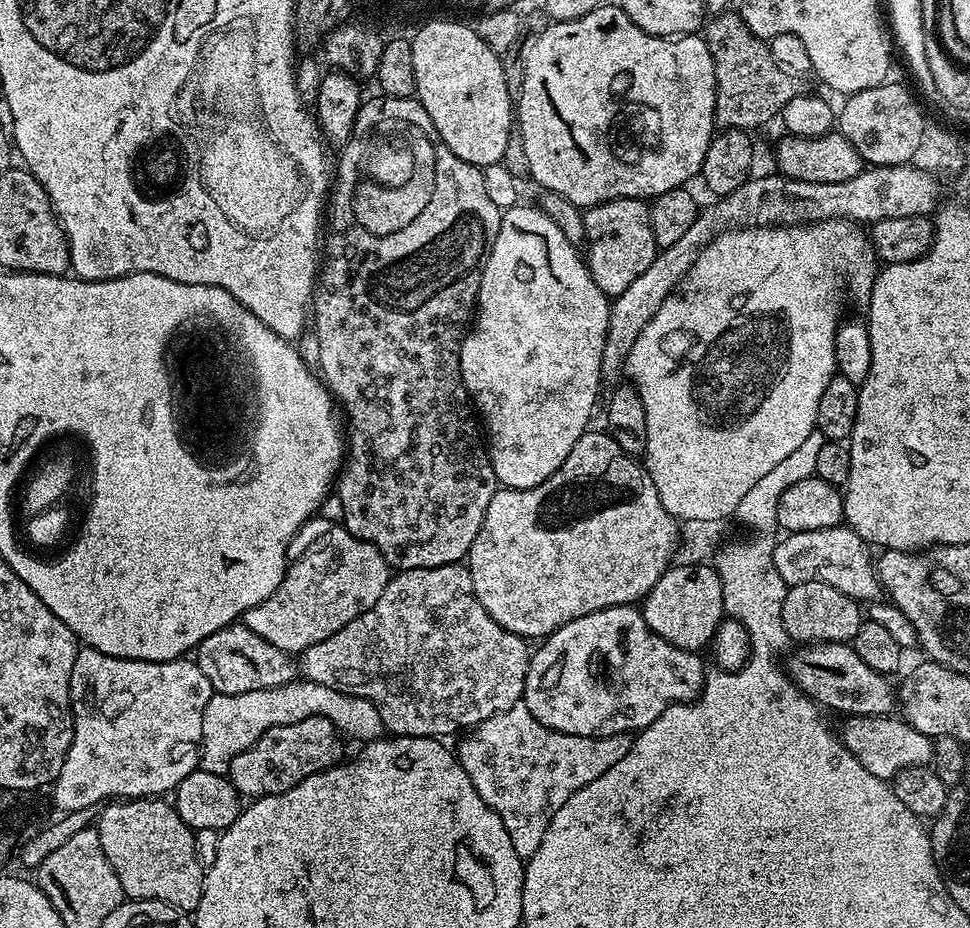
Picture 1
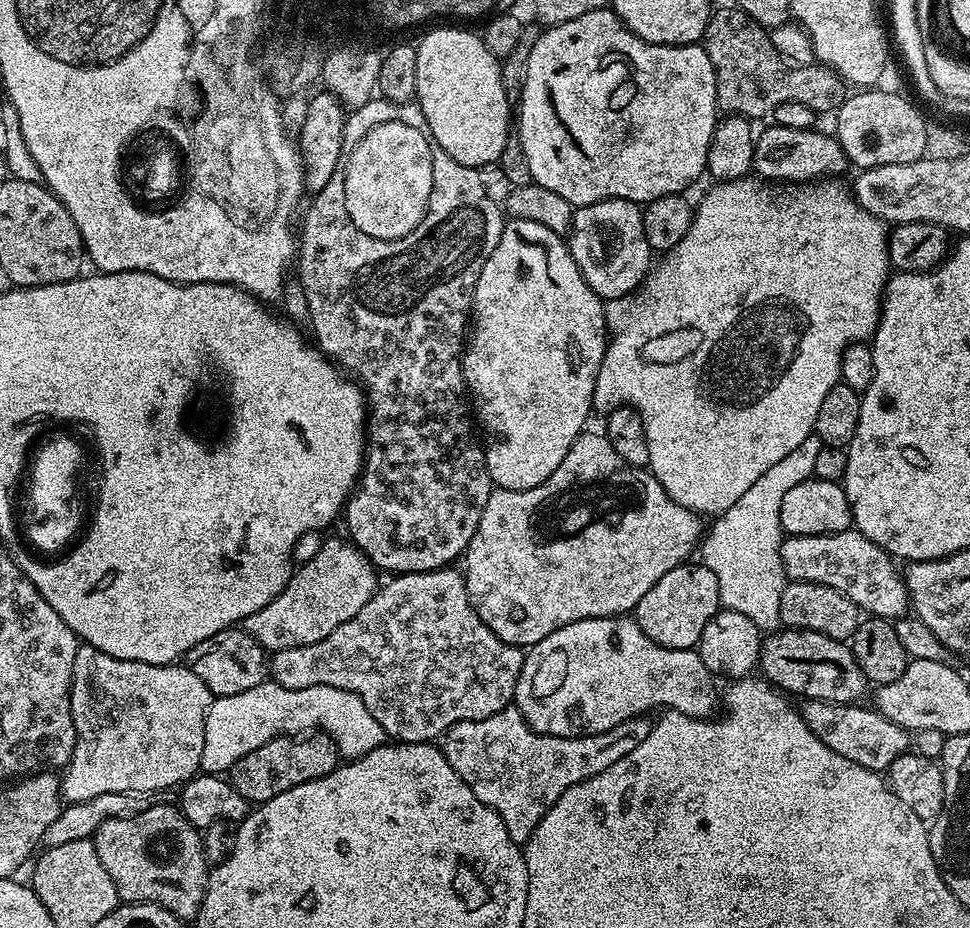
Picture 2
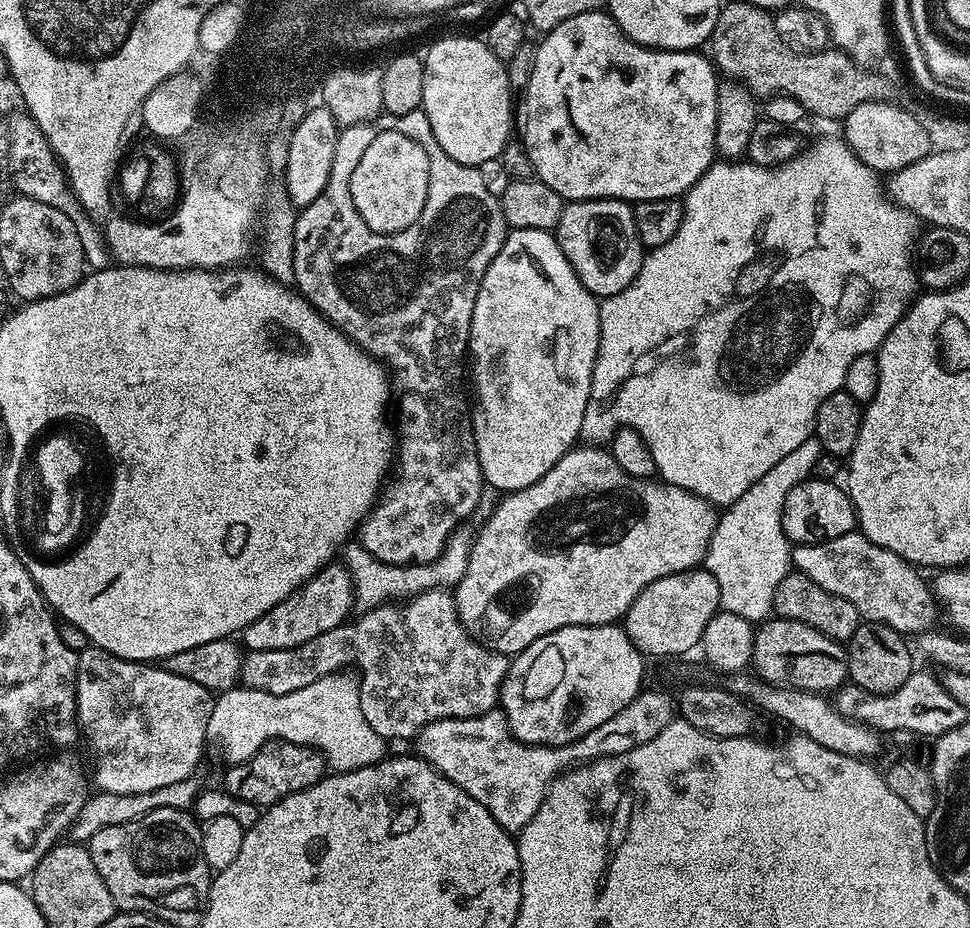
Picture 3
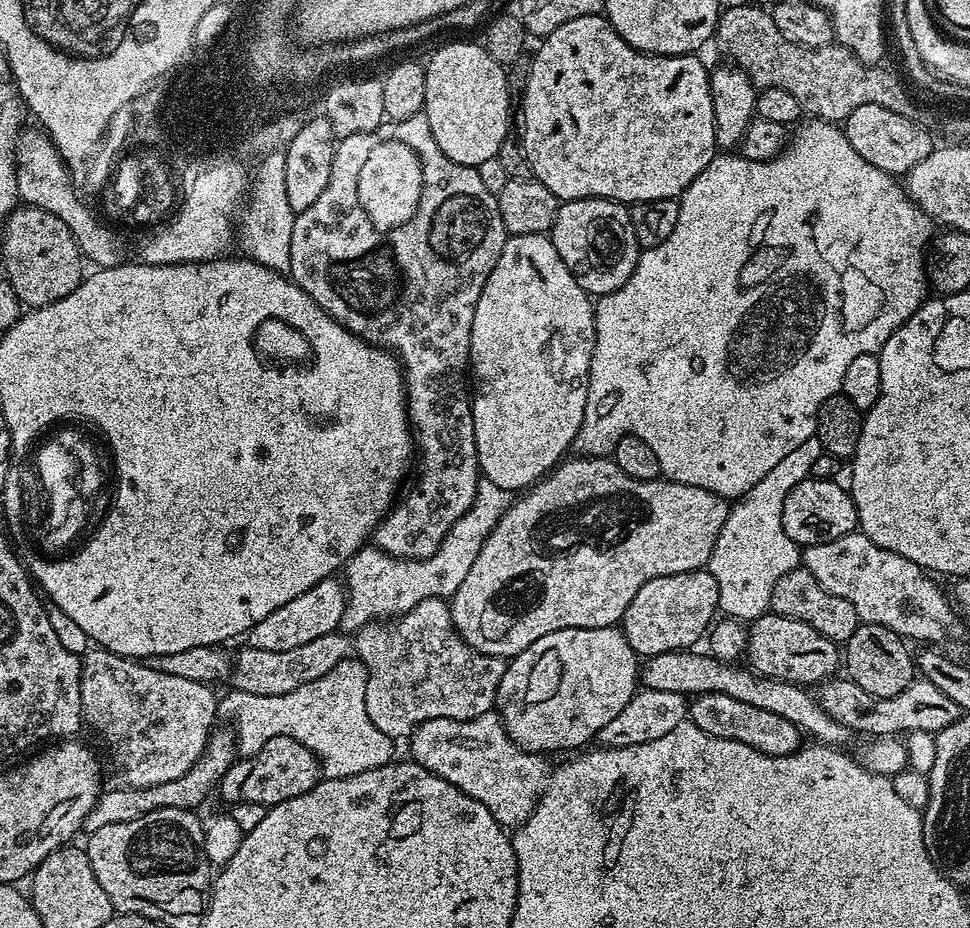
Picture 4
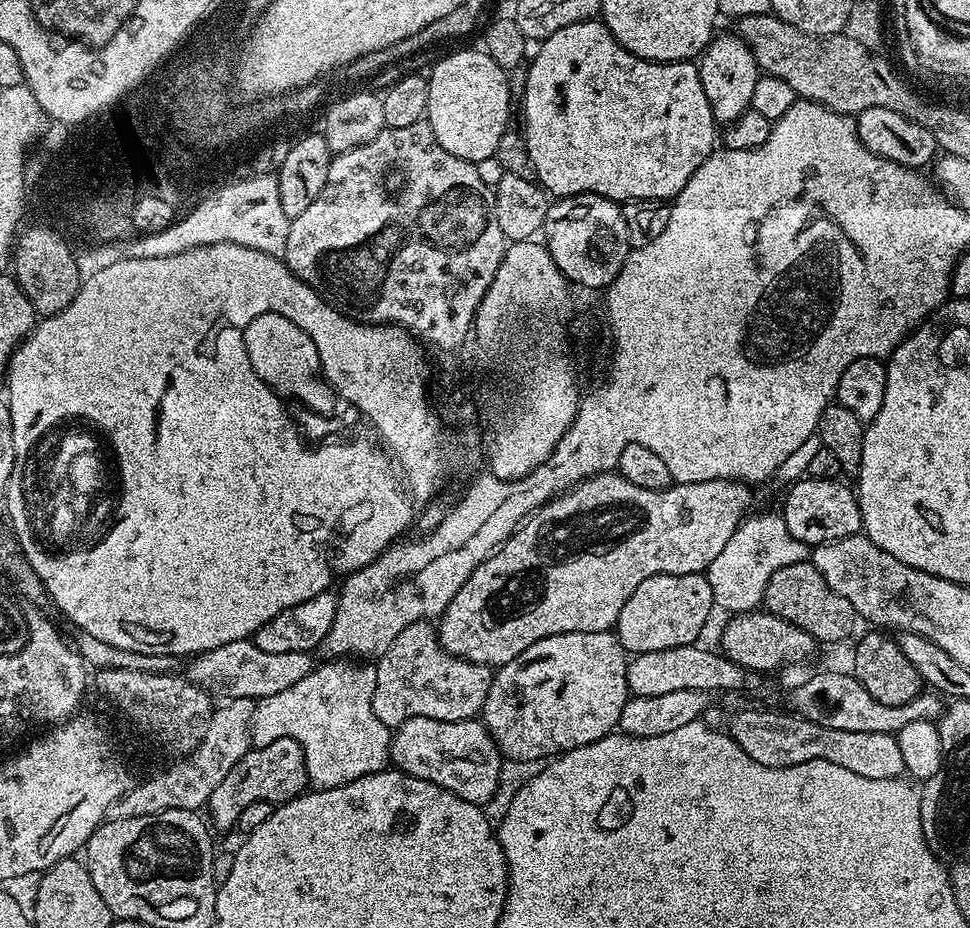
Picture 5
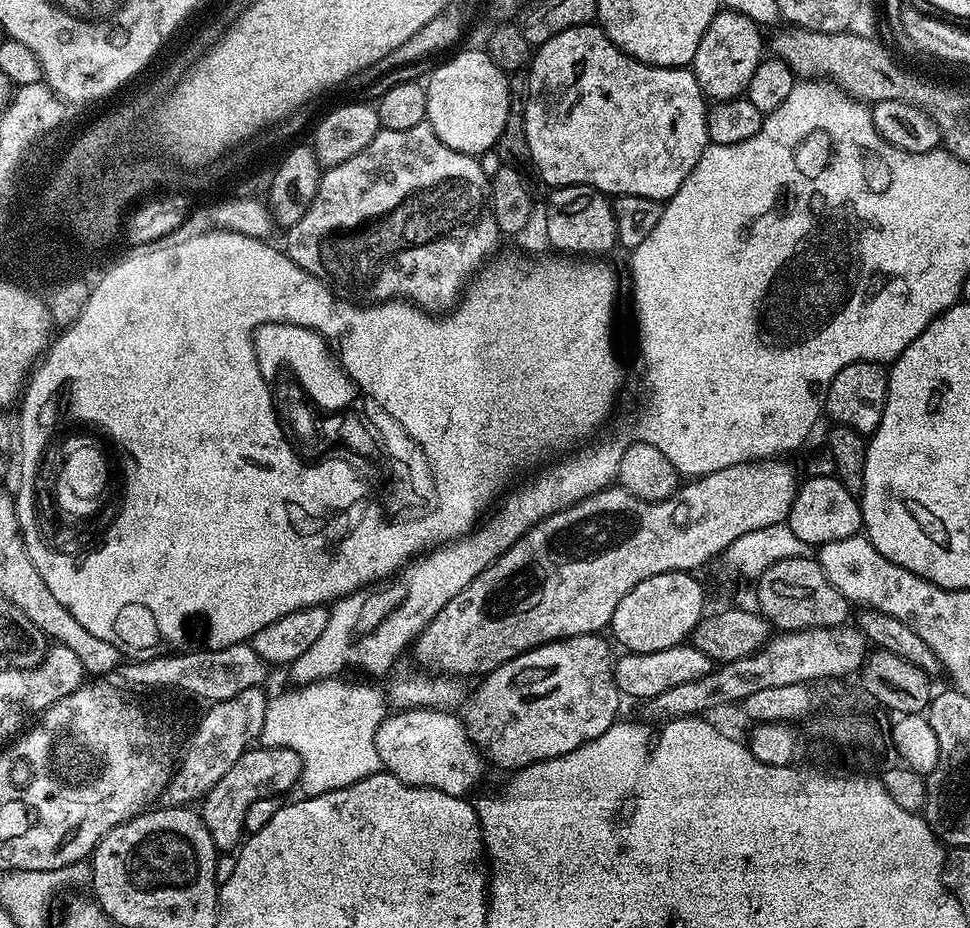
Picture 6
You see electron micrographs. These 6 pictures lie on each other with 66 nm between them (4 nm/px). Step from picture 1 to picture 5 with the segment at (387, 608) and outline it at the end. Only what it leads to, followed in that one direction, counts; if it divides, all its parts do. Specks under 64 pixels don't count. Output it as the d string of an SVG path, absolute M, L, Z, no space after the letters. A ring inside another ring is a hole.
M428 620L406 626L375 665L380 721L389 730L401 728L410 718L454 722L479 717L494 675L489 665L475 664L447 652L440 645L437 625ZM251 639L226 642L226 646L218 646L214 650L191 657L186 679L212 698L217 696L224 700L250 698L259 702L265 696L273 696L294 686L294 682L302 682L302 678L306 678L306 674L312 672L314 667L312 659L313 657L306 652L269 654L267 650L258 650L258 646Z

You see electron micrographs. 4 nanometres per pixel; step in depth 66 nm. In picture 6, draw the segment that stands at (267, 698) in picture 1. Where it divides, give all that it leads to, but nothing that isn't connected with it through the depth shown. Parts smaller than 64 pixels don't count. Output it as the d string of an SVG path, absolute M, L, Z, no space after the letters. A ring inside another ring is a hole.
M329 678L292 686L289 692L273 695L268 701L259 743L265 748L289 748L302 758L298 788L304 796L345 788L381 771L376 724L360 720L360 696L370 695L372 688L344 679Z

